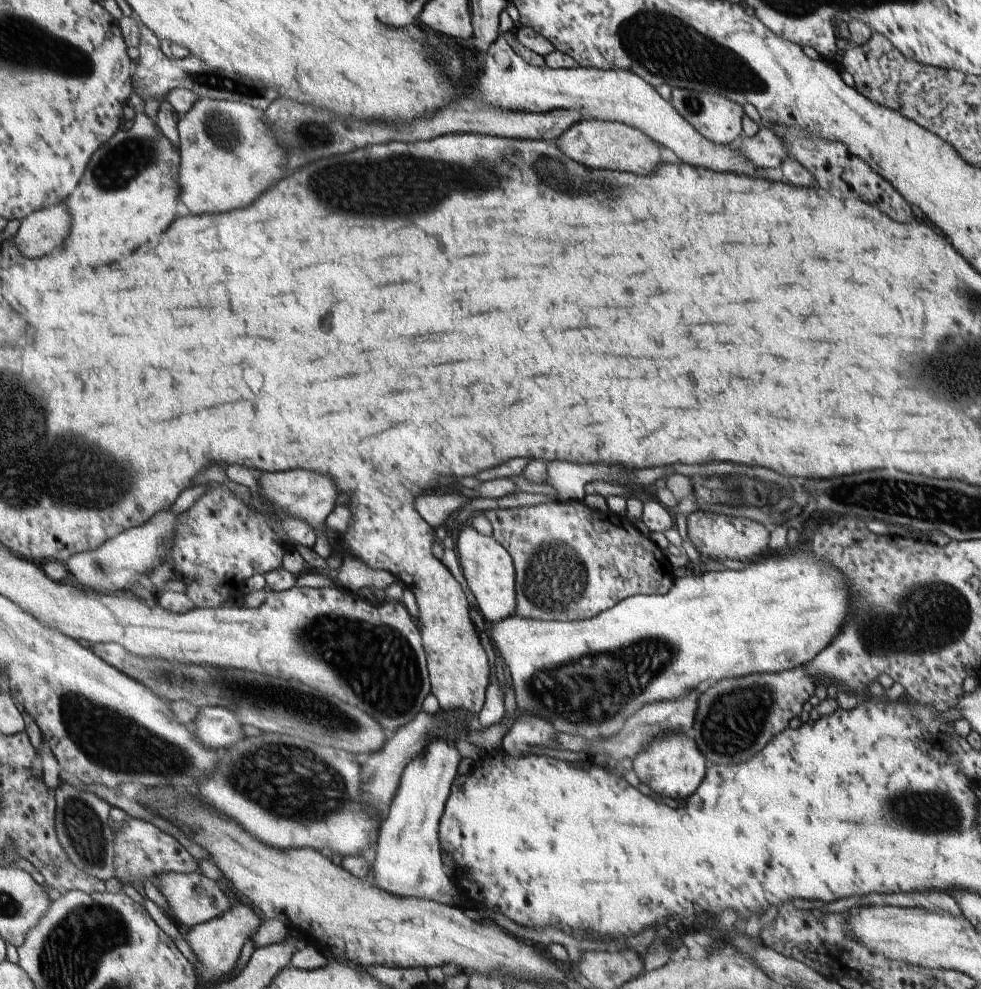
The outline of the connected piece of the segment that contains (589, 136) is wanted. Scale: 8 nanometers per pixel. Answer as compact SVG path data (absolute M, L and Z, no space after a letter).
M597 119L578 121L564 130L564 133L556 138L555 143L572 161L591 169L646 175L652 174L663 164L660 159L662 158L661 146L654 139L648 138L635 127L616 121L598 121Z

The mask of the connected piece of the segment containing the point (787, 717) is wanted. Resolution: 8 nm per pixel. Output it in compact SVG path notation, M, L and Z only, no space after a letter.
M804 667L784 673L752 674L724 679L703 688L692 738L707 756L708 764L748 762L788 728L792 718L799 718L805 702L815 694L815 686Z

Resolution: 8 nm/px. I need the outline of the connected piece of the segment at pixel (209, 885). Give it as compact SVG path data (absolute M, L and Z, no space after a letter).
M199 873L160 874L160 882L158 882L157 888L160 894L164 896L166 904L170 906L170 915L177 918L178 923L180 922L180 924L184 924L188 928L208 922L212 918L220 917L224 912L228 912L231 909L227 896L218 884Z

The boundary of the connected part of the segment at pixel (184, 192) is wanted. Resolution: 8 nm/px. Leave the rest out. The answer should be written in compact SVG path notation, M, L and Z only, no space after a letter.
M200 98L177 123L178 147L182 161L179 165L179 204L182 212L196 216L216 214L251 206L260 194L267 193L276 182L287 175L286 151L280 146L264 111L244 102L216 101Z

